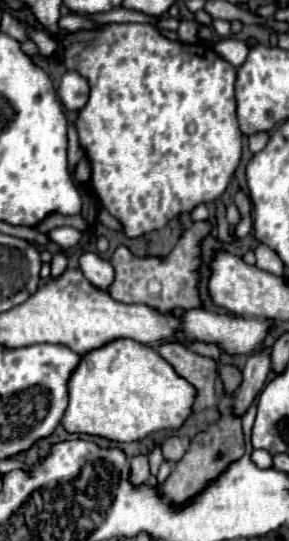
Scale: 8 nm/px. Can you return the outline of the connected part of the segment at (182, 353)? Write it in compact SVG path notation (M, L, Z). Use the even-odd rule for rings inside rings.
M163 342L157 348L159 356L163 360L167 360L173 370L185 378L195 390L195 402L193 402L193 412L201 412L205 408L215 406L215 362L211 358L199 356L191 350L187 350L185 346L177 344L177 342Z

